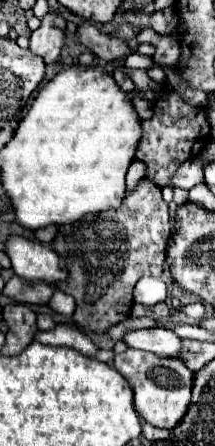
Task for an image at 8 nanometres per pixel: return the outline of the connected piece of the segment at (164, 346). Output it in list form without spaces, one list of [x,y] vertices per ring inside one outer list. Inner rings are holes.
[[[161,326],[151,330],[131,330],[123,336],[123,342],[129,348],[153,352],[157,356],[177,356],[181,350],[179,336]]]

